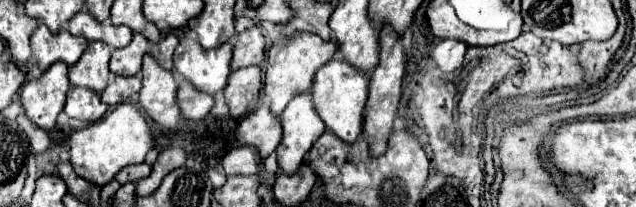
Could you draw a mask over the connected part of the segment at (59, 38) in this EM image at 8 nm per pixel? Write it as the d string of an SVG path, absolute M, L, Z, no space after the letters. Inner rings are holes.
M40 23L32 33L32 53L42 71L46 71L56 61L64 61L68 65L76 63L86 47L88 41L84 37L74 37L66 29L52 33Z

